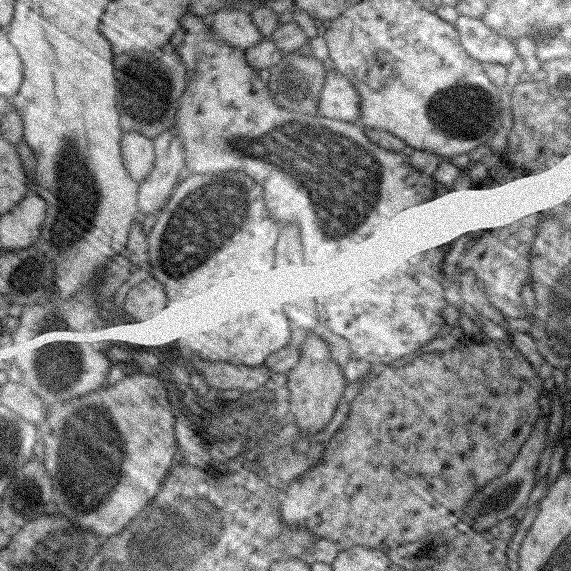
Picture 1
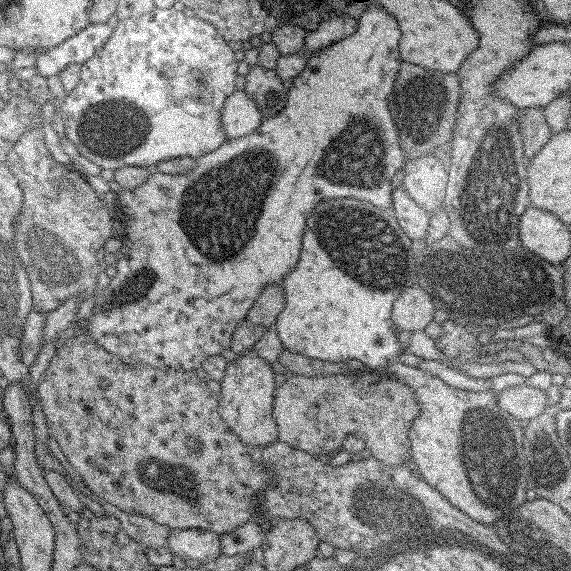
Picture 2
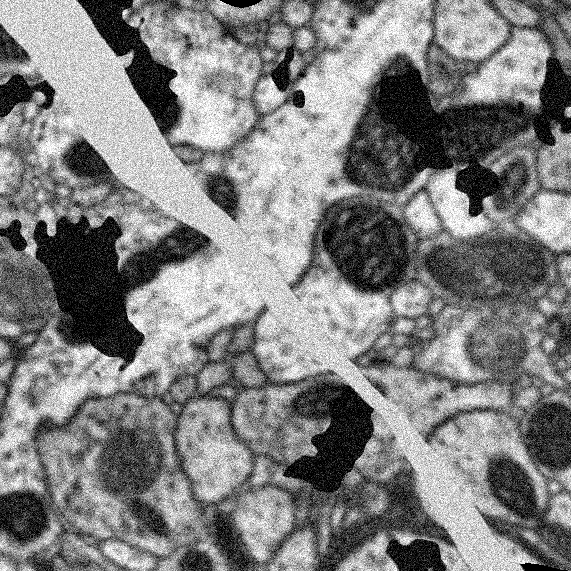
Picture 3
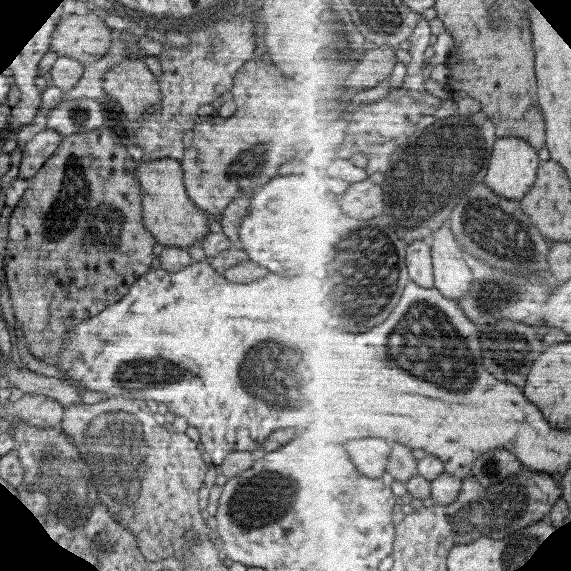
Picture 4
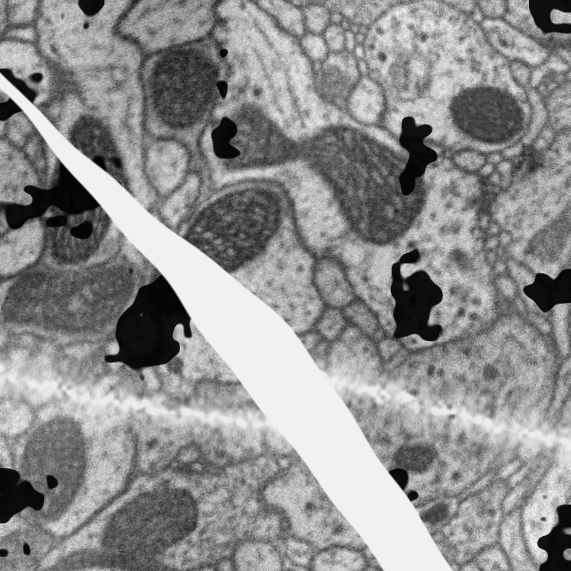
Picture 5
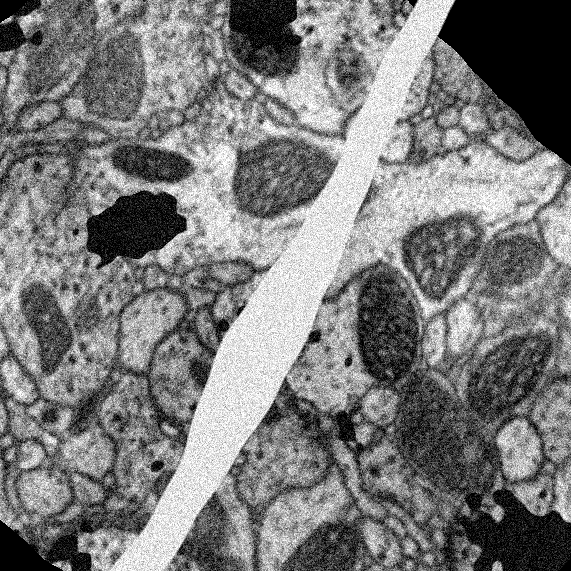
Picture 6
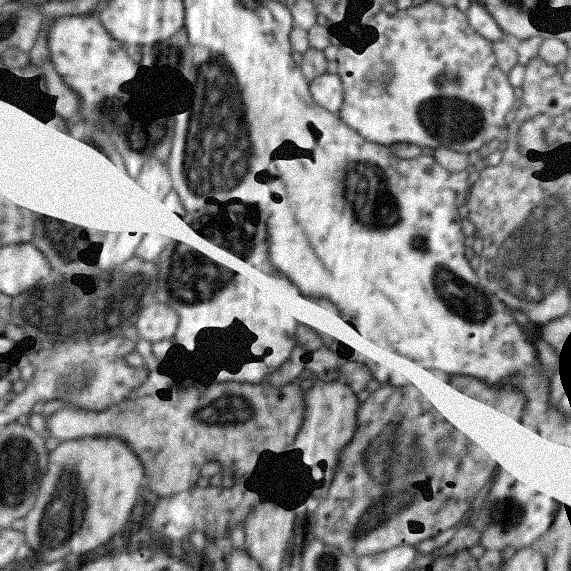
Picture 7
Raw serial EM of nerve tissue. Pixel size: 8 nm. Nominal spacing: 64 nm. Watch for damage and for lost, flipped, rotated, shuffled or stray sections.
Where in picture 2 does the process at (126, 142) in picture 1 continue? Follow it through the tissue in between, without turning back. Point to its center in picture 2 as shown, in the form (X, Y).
(426, 180)

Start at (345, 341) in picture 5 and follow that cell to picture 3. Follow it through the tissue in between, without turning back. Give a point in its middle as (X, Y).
(218, 467)

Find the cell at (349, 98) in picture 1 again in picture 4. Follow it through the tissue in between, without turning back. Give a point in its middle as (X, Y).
(371, 455)

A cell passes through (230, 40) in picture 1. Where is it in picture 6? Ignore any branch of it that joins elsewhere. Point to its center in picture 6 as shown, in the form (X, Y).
(511, 143)

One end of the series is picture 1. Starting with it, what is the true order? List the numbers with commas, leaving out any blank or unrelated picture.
1, 5, 2, 6, 4, 7, 3

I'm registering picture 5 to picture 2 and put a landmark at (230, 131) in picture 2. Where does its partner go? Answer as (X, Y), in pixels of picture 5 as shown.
(370, 114)

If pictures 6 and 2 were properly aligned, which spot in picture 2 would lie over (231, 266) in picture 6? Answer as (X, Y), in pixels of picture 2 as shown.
(259, 304)

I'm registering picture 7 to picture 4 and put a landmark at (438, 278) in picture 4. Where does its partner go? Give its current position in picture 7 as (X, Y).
(164, 186)

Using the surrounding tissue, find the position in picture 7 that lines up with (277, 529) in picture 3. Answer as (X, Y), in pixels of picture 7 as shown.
(259, 533)

